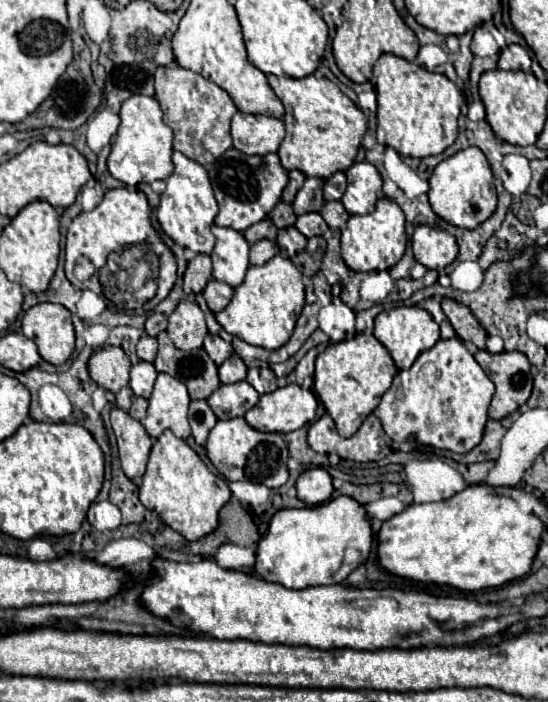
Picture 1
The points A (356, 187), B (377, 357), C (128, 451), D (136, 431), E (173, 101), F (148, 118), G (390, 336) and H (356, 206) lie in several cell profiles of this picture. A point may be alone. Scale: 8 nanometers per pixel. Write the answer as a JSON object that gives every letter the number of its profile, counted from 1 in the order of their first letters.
{"A":1,"B":2,"C":3,"D":3,"E":4,"F":5,"G":6,"H":1}

